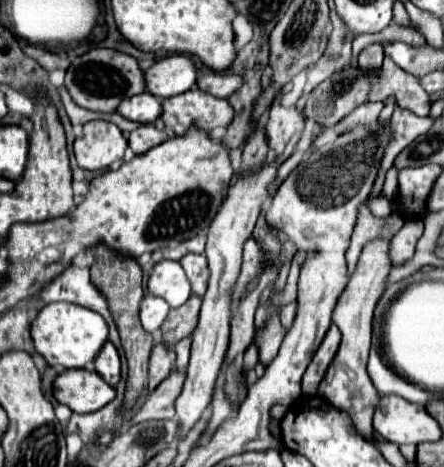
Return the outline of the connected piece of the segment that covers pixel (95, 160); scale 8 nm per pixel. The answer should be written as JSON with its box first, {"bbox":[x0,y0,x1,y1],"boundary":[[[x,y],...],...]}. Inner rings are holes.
{"bbox":[74,121,128,171],"boundary":[[[90,121],[84,125],[84,135],[74,141],[74,155],[82,169],[98,171],[120,161],[126,147],[128,143],[114,123]]]}

